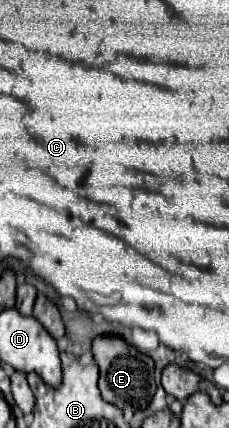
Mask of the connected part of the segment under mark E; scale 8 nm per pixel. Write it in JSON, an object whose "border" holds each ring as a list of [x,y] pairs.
{"border":[[[96,337],[92,343],[92,357],[98,365],[100,379],[98,387],[102,391],[102,399],[116,405],[124,411],[124,407],[132,407],[134,411],[146,409],[156,393],[154,381],[154,361],[148,355],[130,355],[132,347],[120,337]]]}

